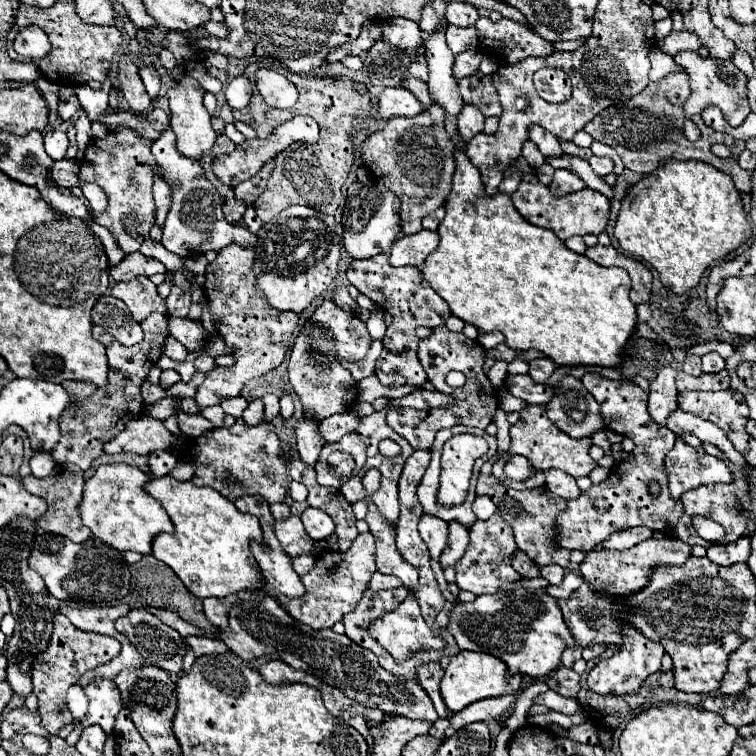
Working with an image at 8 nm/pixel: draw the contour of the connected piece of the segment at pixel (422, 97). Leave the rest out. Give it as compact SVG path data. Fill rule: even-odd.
M408 78L408 82L404 82L402 86L408 88L408 90L412 90L412 92L418 96L418 100L420 100L422 106L424 106L424 110L430 106L430 94L428 94L428 86L426 86L424 82L420 82L420 80L416 80L416 78Z

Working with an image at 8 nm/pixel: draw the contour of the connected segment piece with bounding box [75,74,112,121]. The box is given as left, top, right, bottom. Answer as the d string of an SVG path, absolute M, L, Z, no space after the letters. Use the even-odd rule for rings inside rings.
M110 74L107 75L100 90L92 90L87 84L75 86L75 94L81 107L88 113L89 120L96 121L107 112L111 86Z

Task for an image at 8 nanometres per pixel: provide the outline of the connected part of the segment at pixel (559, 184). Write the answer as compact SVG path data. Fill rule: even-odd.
M556 170L550 190L554 194L570 194L572 190L582 190L584 186L586 186L586 182L578 174L574 174L570 170Z

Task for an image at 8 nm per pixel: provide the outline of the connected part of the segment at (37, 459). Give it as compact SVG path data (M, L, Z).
M32 454L32 458L30 458L32 476L36 476L36 478L46 478L54 470L54 466L56 464L50 454Z

